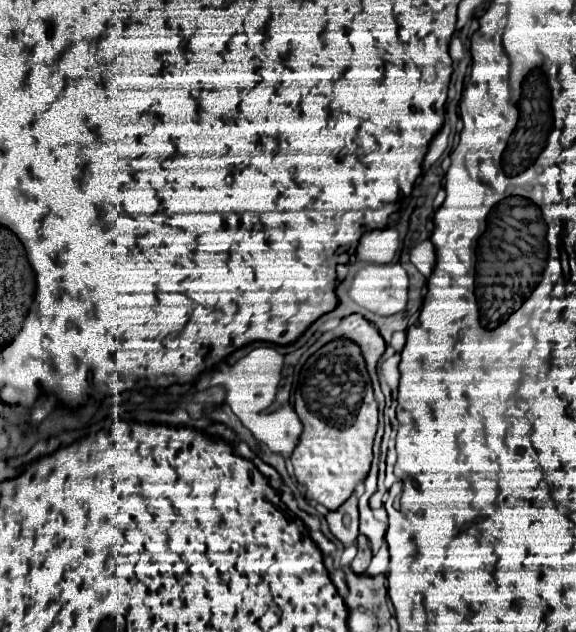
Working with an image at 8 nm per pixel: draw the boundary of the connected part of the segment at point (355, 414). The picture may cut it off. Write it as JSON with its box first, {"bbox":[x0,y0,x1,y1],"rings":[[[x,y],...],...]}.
{"bbox":[291,338,377,510],"rings":[[[335,338],[311,354],[299,372],[295,388],[295,412],[303,422],[303,434],[291,454],[291,464],[297,482],[307,486],[307,498],[323,504],[329,510],[337,510],[355,490],[357,482],[363,480],[373,460],[373,438],[377,432],[377,402],[373,398],[371,378],[365,366],[361,348],[347,338]]]}

